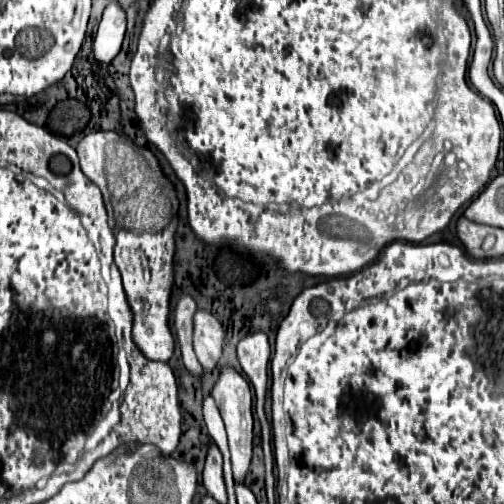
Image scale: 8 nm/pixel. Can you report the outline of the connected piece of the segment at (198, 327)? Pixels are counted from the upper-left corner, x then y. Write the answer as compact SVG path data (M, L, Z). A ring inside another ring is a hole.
M197 311L193 347L205 371L213 371L217 367L223 353L223 339L225 339L225 331L221 323L211 313Z

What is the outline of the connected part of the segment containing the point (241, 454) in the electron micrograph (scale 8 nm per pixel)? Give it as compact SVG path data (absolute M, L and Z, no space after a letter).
M221 367L219 381L213 387L213 399L221 411L221 417L227 427L229 435L229 449L231 449L231 463L233 463L233 477L237 483L243 483L249 471L249 463L253 457L253 413L251 413L251 387L249 383L231 367Z

